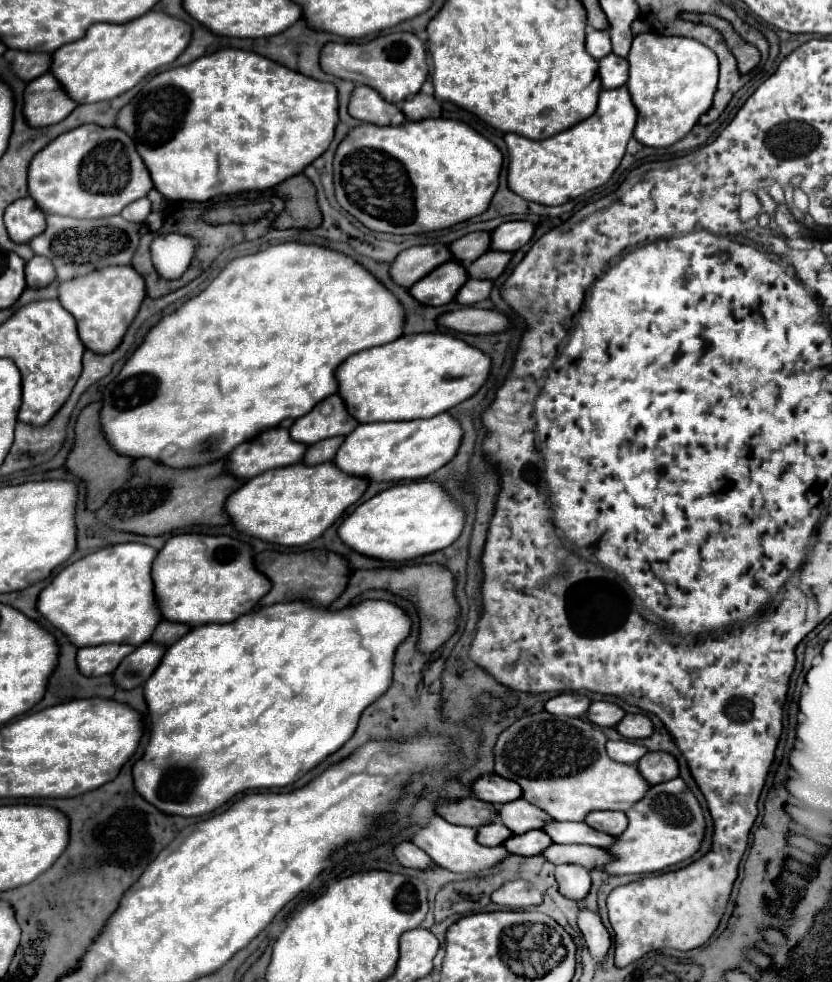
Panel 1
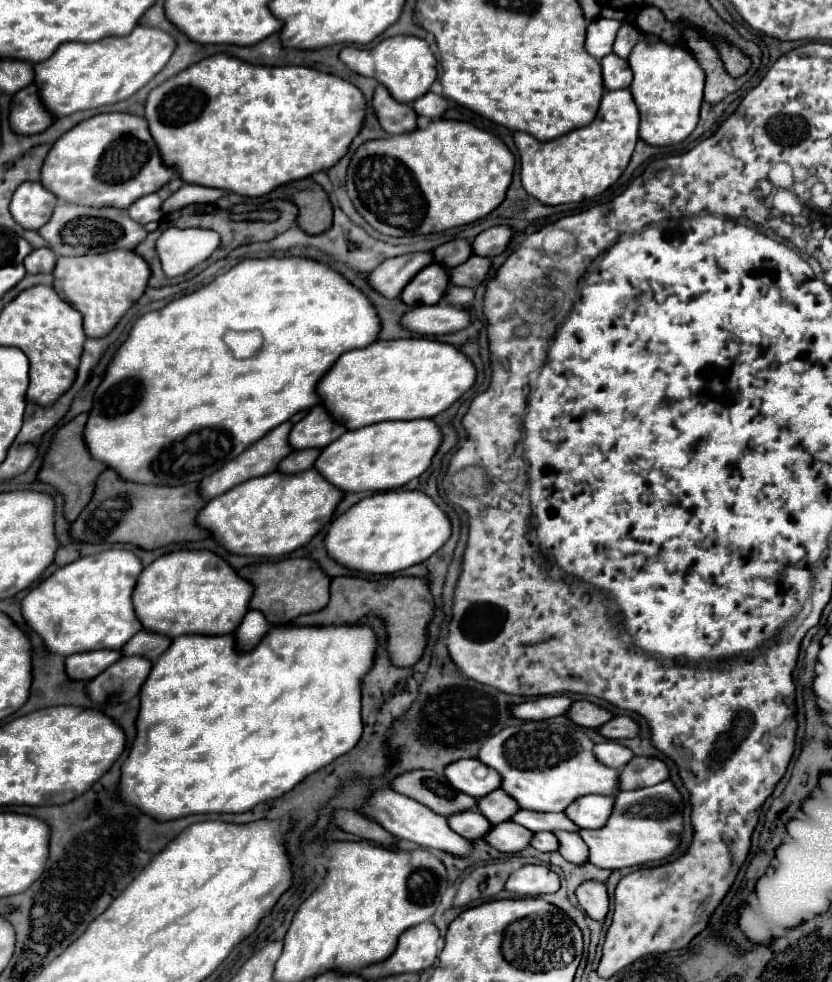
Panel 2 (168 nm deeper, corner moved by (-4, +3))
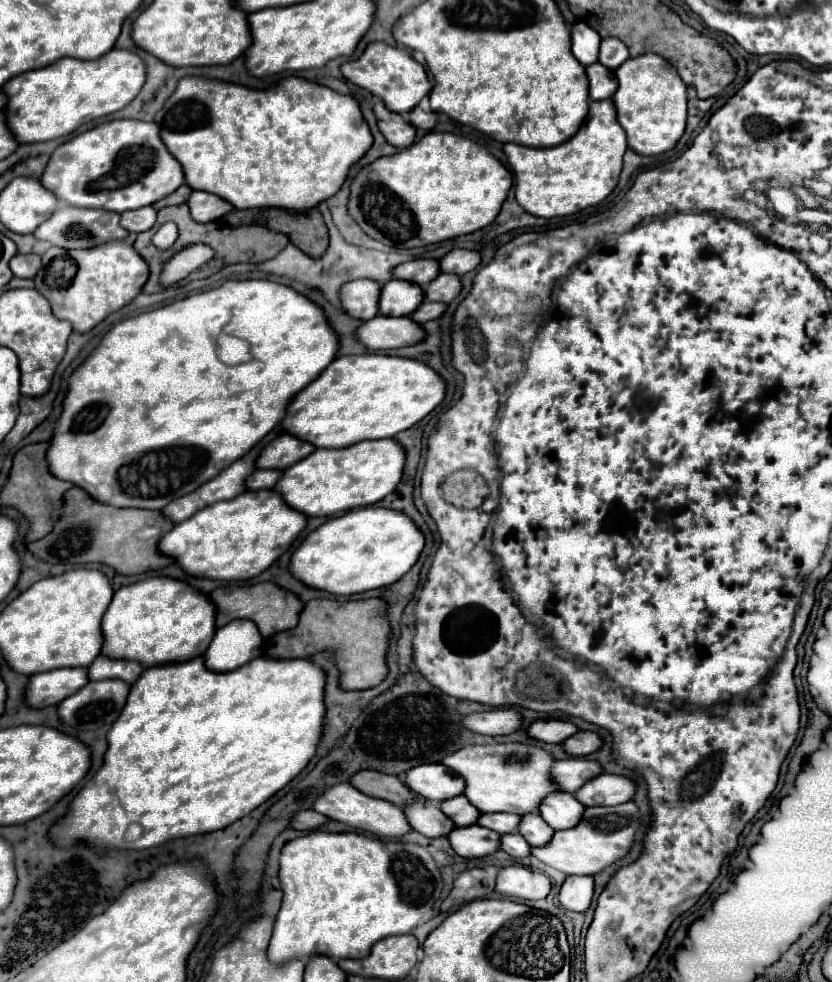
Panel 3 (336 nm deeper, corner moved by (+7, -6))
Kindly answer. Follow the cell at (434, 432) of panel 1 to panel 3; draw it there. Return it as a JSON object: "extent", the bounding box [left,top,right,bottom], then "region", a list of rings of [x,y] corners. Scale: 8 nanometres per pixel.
{"extent":[274,439,406,517],"region":[[[368,439],[342,449],[316,449],[304,461],[288,467],[274,485],[284,501],[308,515],[326,517],[348,509],[368,507],[392,493],[404,473],[406,449],[396,439]]]}

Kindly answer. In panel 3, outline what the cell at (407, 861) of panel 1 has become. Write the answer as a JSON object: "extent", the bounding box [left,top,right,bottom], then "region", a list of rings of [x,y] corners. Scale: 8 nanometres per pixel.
{"extent":[292,811,328,831],"region":[[[300,811],[292,819],[292,829],[314,831],[314,829],[320,829],[322,825],[326,825],[326,823],[328,823],[328,819],[322,813],[316,813],[316,811]]]}

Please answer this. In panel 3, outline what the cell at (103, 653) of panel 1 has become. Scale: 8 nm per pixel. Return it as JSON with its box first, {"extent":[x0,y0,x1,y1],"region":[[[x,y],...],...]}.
{"extent":[26,667,88,707],"region":[[[88,667],[54,669],[52,673],[38,673],[30,677],[26,699],[32,707],[48,707],[58,701],[64,701],[64,697],[70,697],[86,683]]]}

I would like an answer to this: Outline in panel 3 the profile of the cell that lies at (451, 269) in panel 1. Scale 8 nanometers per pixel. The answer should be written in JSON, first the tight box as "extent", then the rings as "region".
{"extent":[380,279,424,317],"region":[[[390,279],[380,293],[380,313],[392,317],[404,317],[414,313],[422,301],[424,291],[420,285],[402,279]]]}

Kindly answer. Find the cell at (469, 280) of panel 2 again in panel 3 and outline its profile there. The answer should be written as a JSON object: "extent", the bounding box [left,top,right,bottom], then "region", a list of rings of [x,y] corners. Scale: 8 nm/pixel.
{"extent":[426,273,462,303],"region":[[[440,273],[428,287],[426,287],[426,299],[428,301],[442,301],[442,303],[450,303],[460,295],[462,289],[462,281],[458,275],[448,275],[448,273]]]}

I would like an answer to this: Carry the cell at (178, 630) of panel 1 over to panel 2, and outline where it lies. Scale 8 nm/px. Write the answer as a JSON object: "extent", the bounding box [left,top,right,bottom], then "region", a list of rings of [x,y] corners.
{"extent":[121,630,171,662],"region":[[[141,630],[121,648],[121,654],[123,656],[143,656],[143,658],[155,662],[169,648],[169,644],[171,644],[169,638]]]}

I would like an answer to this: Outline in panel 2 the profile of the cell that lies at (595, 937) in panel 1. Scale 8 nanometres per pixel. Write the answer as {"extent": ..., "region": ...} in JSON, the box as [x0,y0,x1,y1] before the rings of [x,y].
{"extent":[577,880,609,920],"region":[[[585,880],[579,888],[577,888],[577,900],[581,904],[581,908],[587,912],[587,916],[591,916],[593,920],[603,920],[609,908],[609,896],[607,896],[607,886],[603,882],[597,880]]]}

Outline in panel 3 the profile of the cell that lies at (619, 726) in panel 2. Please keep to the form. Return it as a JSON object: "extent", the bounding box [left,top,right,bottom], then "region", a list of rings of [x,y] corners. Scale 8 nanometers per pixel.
{"extent":[562,731,604,757],"region":[[[580,731],[574,737],[568,737],[562,745],[570,755],[586,757],[586,755],[598,751],[604,745],[604,739],[594,731]]]}

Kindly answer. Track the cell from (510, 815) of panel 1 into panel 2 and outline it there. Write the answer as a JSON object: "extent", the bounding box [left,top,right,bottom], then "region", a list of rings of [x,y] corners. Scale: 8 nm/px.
{"extent":[477,788,519,824],"region":[[[497,788],[497,790],[477,798],[477,810],[491,824],[499,824],[499,822],[507,822],[511,818],[511,812],[517,812],[519,806],[501,788]]]}

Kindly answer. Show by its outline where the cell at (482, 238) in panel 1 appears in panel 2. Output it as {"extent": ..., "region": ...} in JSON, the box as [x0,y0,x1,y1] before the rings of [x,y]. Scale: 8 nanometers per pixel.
{"extent":[433,240,471,268],"region":[[[451,240],[433,250],[433,262],[445,268],[455,268],[471,256],[471,246],[467,240]]]}

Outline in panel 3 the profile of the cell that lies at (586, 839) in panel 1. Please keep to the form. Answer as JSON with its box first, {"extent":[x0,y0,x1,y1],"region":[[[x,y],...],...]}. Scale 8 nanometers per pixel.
{"extent":[478,813,520,835],"region":[[[482,813],[478,819],[478,825],[488,827],[500,835],[506,833],[516,833],[520,825],[520,817],[512,813]]]}

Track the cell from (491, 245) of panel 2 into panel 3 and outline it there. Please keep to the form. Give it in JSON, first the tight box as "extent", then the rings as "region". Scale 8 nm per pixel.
{"extent":[440,249,482,275],"region":[[[454,249],[448,255],[444,255],[440,259],[440,271],[442,273],[456,273],[456,275],[464,275],[472,269],[476,269],[480,265],[482,257],[478,251],[470,251],[470,249]]]}

